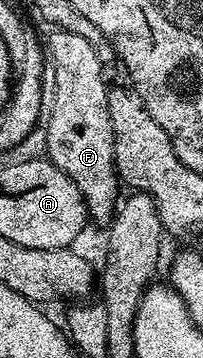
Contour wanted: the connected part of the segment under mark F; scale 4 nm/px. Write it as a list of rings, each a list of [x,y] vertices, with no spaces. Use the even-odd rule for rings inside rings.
[[[60,30],[50,31],[49,36],[49,48],[47,44],[47,60],[51,65],[51,103],[47,108],[47,119],[43,124],[43,132],[45,128],[45,148],[47,153],[47,159],[58,167],[59,170],[71,178],[71,182],[78,187],[78,190],[82,194],[82,198],[85,200],[86,210],[88,212],[88,219],[94,224],[102,224],[102,226],[108,225],[113,219],[114,212],[119,207],[119,195],[117,196],[117,188],[119,189],[119,177],[117,175],[117,163],[113,160],[115,158],[115,146],[113,145],[113,127],[111,126],[111,114],[107,110],[107,90],[105,89],[105,79],[101,73],[101,63],[99,62],[99,54],[95,50],[95,46],[91,42],[87,42],[87,38],[79,38],[79,34],[71,34],[70,32],[63,32]]]

